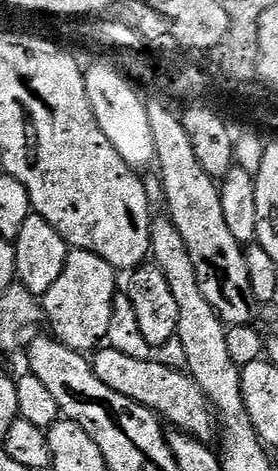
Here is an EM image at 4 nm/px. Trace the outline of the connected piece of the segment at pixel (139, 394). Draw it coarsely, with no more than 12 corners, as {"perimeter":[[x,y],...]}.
{"perimeter":[[108,345],[90,364],[103,384],[176,431],[210,439],[217,418],[190,373]]}

